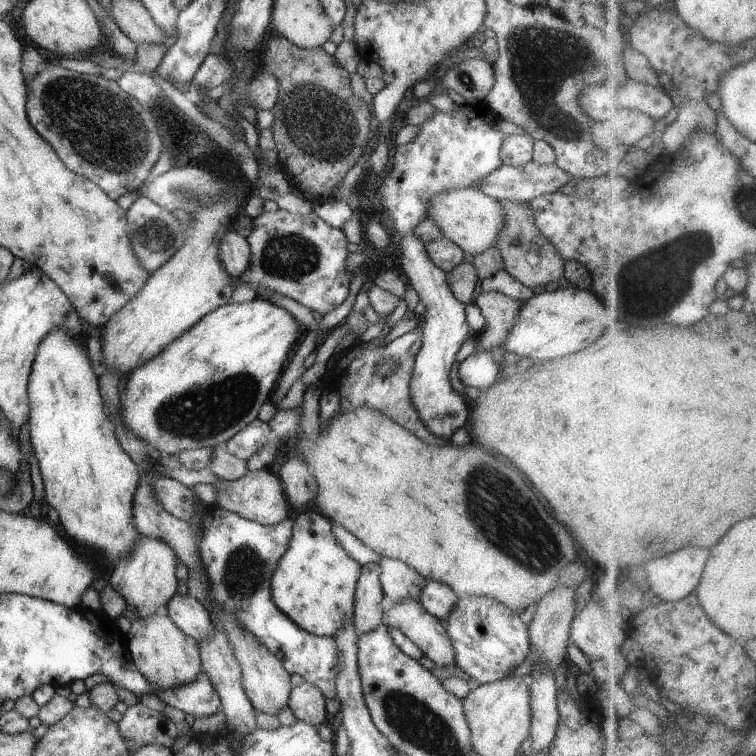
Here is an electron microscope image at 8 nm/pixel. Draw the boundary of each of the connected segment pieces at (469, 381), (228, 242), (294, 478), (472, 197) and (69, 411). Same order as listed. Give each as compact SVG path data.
M476 351L460 363L458 376L464 386L474 386L480 390L496 382L496 375L501 374L501 365L492 359L488 351Z
M228 229L219 240L217 246L219 259L230 277L239 278L240 273L249 265L251 250L249 241L234 229Z
M290 457L281 465L278 476L289 504L296 514L316 498L317 480L313 477L313 470L302 457Z
M474 187L439 192L428 201L427 218L436 223L443 236L472 256L496 246L496 237L503 227L505 216L499 200Z
M52 329L41 341L37 348L32 370L29 376L27 391L31 402L31 411L29 412L30 420L30 438L32 448L38 459L39 470L45 488L45 503L47 508L54 508L59 516L59 528L68 539L74 542L76 546L82 546L84 550L88 550L88 556L98 552L108 566L116 566L121 560L133 551L139 532L136 530L133 515L133 496L138 488L142 473L138 470L136 463L128 456L128 453L120 446L119 440L116 438L112 420L108 418L105 408L102 406L102 397L100 396L99 380L96 370L92 369L88 358L87 348L80 340L76 339L71 333L65 329Z

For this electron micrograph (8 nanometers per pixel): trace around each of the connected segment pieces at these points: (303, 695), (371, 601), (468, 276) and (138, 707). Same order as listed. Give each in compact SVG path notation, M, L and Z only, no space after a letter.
M306 681L291 688L288 706L297 720L303 723L316 725L331 721L326 712L326 697L319 688Z
M368 563L361 568L353 614L353 629L358 639L375 631L384 622L387 600L379 581L380 575L381 566L378 563Z
M462 261L446 274L452 294L465 306L474 303L480 284L476 267L471 262Z
M140 702L128 707L117 725L130 753L144 745L170 748L180 729L178 724Z

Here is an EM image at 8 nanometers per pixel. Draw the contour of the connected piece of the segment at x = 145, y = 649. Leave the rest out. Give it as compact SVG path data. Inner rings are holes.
M166 613L138 619L131 623L126 639L126 648L135 667L157 689L177 689L194 682L203 672L197 640L184 634Z

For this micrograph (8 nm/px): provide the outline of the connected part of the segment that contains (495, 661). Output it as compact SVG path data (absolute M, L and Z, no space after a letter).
M476 595L459 597L458 602L445 622L445 626L455 650L455 665L472 678L478 680L480 685L509 676L518 666L523 664L524 659L531 651L525 618L494 599Z

